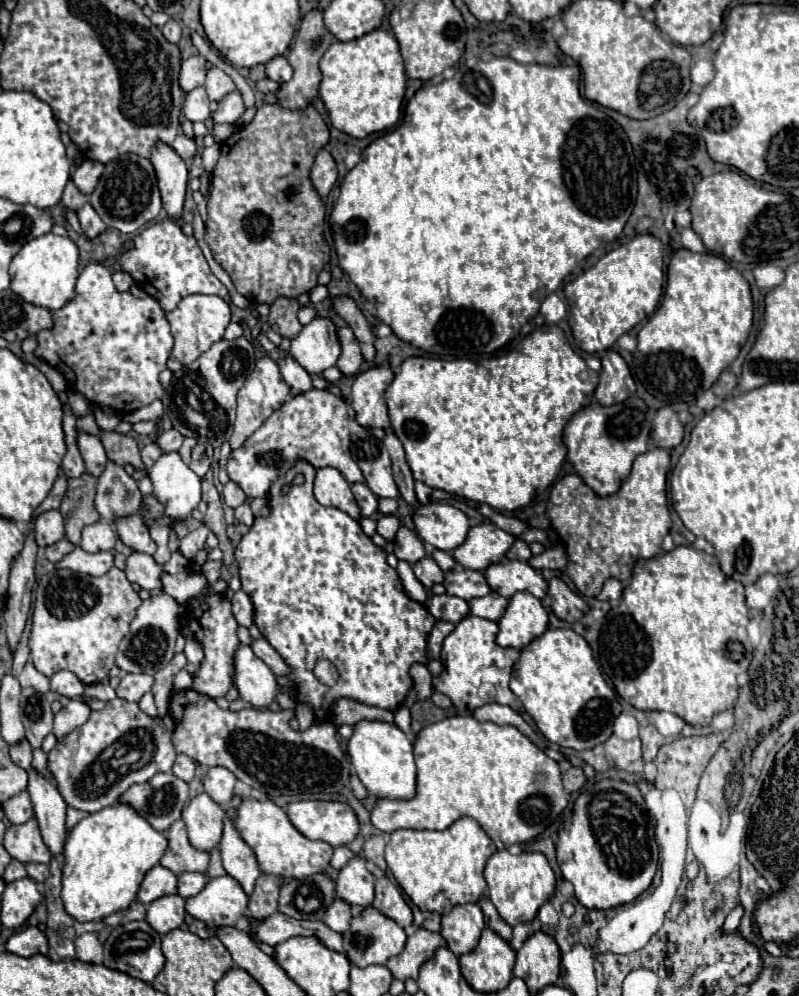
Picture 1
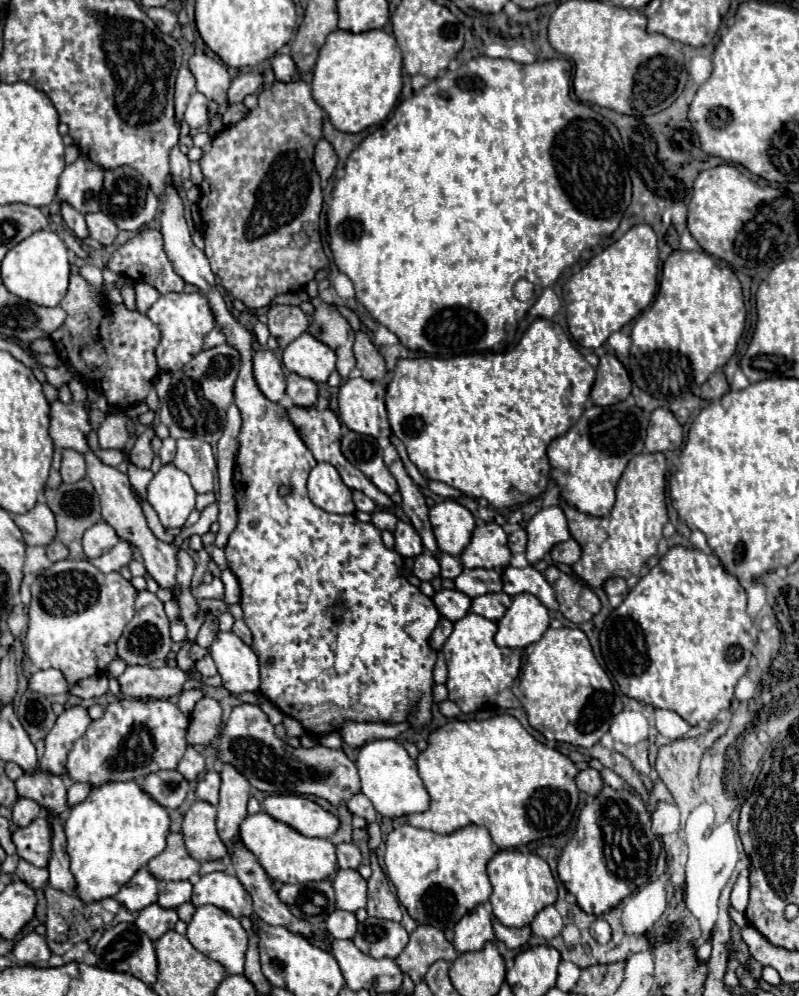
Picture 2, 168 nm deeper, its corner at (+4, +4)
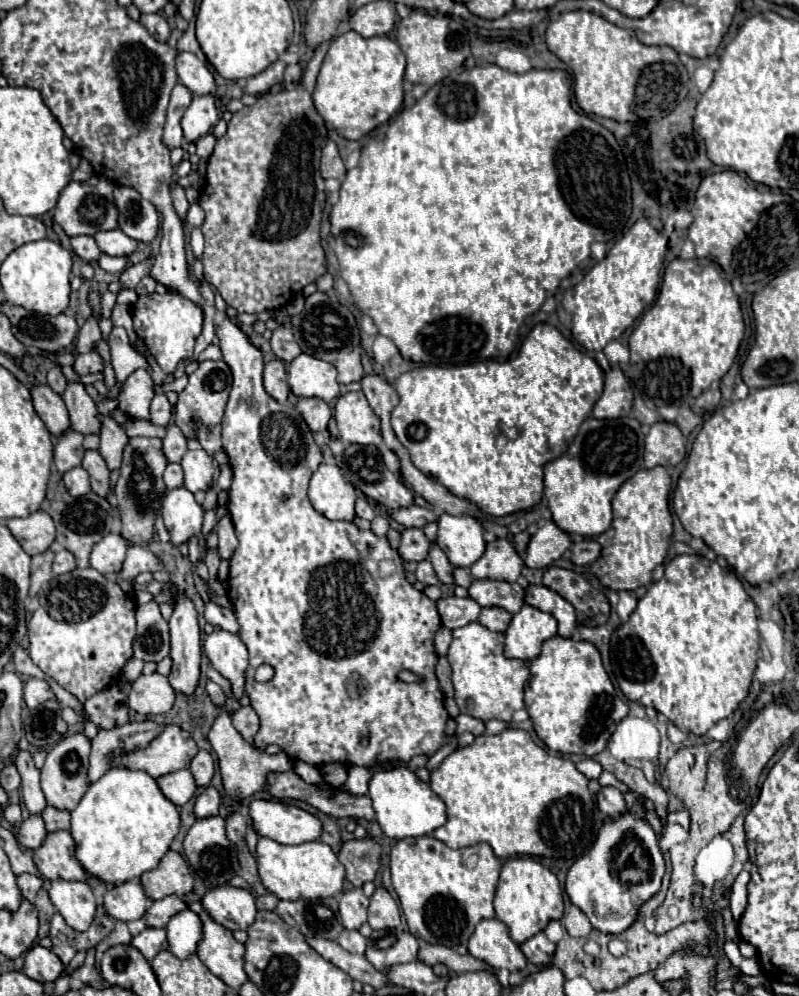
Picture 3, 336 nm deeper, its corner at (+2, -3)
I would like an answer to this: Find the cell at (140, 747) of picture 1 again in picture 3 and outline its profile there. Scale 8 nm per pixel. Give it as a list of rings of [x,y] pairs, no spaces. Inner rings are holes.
[[[168,724],[164,726],[164,732],[154,742],[150,742],[150,746],[140,748],[132,754],[118,756],[114,766],[138,768],[154,778],[160,778],[180,768],[188,768],[196,752],[198,746],[190,734],[174,724]]]

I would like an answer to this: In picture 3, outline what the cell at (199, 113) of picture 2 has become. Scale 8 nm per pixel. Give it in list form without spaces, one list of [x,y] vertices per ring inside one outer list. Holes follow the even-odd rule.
[[[192,94],[192,104],[182,116],[182,132],[186,142],[196,142],[214,128],[214,124],[220,120],[220,110],[216,102],[218,98],[210,94]]]

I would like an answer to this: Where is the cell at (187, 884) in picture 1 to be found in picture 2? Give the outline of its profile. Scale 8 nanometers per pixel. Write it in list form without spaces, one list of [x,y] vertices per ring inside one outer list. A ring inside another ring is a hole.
[[[162,881],[158,903],[168,909],[176,909],[178,905],[190,901],[192,897],[192,883],[190,881]]]

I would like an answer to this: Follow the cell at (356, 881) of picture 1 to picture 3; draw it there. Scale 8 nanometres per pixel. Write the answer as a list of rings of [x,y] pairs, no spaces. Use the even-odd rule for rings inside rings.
[[[354,888],[340,896],[340,916],[346,930],[358,930],[366,922],[368,898],[362,888]]]

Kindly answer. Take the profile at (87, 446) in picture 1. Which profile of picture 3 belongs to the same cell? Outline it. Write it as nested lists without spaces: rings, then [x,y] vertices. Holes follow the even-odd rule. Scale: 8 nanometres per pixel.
[[[48,384],[32,386],[30,394],[36,414],[42,418],[42,422],[54,436],[60,436],[66,428],[70,428],[70,416],[64,400]]]

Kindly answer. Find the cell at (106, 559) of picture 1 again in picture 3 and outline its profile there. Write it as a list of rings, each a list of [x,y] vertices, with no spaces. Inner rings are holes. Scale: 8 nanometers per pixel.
[[[134,544],[128,548],[128,554],[126,554],[122,570],[118,572],[118,578],[120,580],[132,580],[140,572],[158,572],[162,568],[164,568],[164,564],[156,554],[152,554],[148,548]]]

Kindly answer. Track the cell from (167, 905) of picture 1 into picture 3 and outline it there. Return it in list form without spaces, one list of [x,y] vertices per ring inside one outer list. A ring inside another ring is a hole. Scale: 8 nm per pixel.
[[[146,928],[130,942],[134,948],[142,952],[142,956],[150,962],[158,952],[166,950],[166,932],[164,928]]]

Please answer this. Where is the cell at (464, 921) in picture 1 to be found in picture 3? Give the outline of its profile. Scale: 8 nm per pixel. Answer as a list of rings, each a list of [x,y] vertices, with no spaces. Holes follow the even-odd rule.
[[[498,918],[482,920],[476,926],[472,938],[468,940],[468,952],[478,960],[488,962],[496,970],[506,968],[514,972],[528,966],[528,960],[520,946],[512,942],[508,926]]]

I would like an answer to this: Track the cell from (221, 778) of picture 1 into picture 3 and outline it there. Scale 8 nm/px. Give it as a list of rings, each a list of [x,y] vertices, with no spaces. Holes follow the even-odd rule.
[[[208,786],[198,798],[196,798],[196,804],[194,804],[194,814],[196,818],[208,818],[208,816],[216,816],[218,810],[220,810],[220,804],[222,804],[222,796],[218,794],[216,788]]]

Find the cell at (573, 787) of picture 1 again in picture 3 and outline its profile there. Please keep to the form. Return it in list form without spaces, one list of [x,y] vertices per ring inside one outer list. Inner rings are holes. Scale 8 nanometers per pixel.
[[[606,786],[598,792],[596,796],[598,800],[598,808],[610,816],[610,818],[618,818],[622,816],[624,812],[628,812],[628,806],[626,806],[626,800],[624,800],[624,794],[612,786]]]

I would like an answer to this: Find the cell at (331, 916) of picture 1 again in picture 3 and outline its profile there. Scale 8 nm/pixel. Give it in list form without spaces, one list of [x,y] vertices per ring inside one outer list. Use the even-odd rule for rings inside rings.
[[[344,930],[342,936],[338,938],[338,944],[340,944],[344,950],[352,952],[352,954],[364,954],[364,952],[366,952],[366,946],[368,946],[368,940],[366,940],[358,930],[354,930],[354,932]]]

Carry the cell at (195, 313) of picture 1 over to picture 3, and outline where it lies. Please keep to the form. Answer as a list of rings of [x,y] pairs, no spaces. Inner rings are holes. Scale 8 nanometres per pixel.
[[[168,290],[164,294],[152,292],[152,294],[138,296],[138,300],[134,302],[132,318],[134,318],[134,332],[148,346],[150,354],[156,358],[158,366],[166,374],[172,374],[180,360],[192,358],[196,338],[200,336],[202,324],[204,324],[202,308],[194,308],[194,304],[190,304],[190,300],[178,296],[172,290]]]

